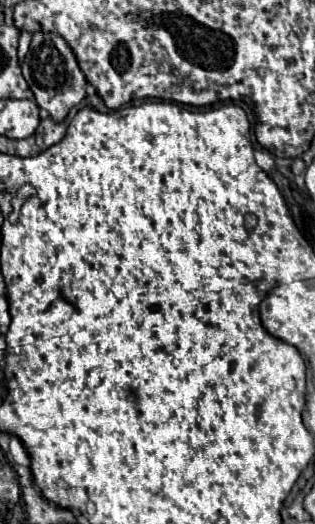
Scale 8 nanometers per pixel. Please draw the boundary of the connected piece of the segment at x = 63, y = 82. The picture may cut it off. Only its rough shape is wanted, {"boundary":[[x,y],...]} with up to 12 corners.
{"boundary":[[35,34],[23,60],[39,108],[63,122],[87,80],[57,34]]}

